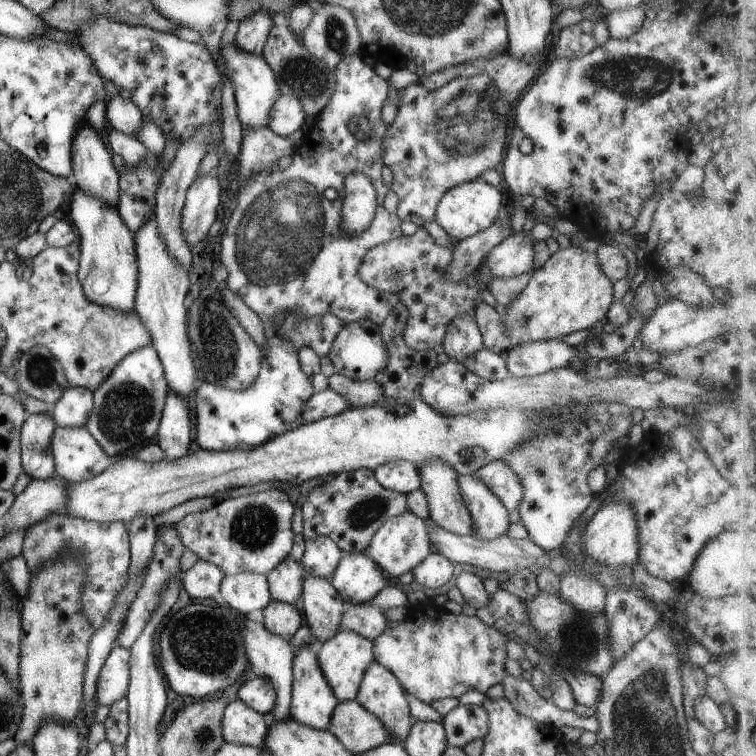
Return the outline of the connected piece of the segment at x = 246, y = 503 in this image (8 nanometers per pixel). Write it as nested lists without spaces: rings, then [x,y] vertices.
[[[270,489],[214,502],[212,508],[190,513],[176,528],[185,548],[200,559],[214,563],[225,575],[256,573],[267,575],[292,550],[294,505],[285,491]]]

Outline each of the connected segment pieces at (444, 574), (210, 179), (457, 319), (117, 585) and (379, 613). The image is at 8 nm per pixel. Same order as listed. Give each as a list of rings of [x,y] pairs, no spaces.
[[[432,552],[411,571],[413,580],[424,588],[440,588],[452,578],[455,563],[442,553]]]
[[[215,172],[196,178],[185,194],[180,217],[181,233],[194,249],[204,243],[210,226],[216,220],[216,207],[220,202],[220,182]]]
[[[472,315],[455,316],[443,338],[443,352],[454,361],[463,362],[484,346],[483,338]]]
[[[54,513],[27,528],[21,555],[24,556],[31,574],[35,573],[42,563],[65,557],[63,550],[66,547],[78,555],[85,564],[85,584],[81,594],[83,613],[91,625],[99,629],[107,621],[117,594],[129,578],[127,572],[131,561],[131,542],[127,527],[128,524],[124,521],[101,523]]]
[[[367,603],[350,606],[343,612],[340,631],[354,631],[370,640],[374,640],[386,628],[389,620],[383,608]]]

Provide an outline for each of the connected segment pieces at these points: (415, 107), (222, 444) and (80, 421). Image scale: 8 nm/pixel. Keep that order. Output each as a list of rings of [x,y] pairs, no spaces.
[[[488,73],[455,77],[436,90],[427,89],[420,82],[398,90],[397,115],[392,124],[387,125],[382,141],[382,158],[393,172],[391,189],[399,194],[396,215],[402,222],[410,221],[424,227],[424,222],[435,219],[438,201],[447,190],[466,181],[478,180],[486,169],[492,170],[503,161],[510,106],[498,101],[500,112],[460,112],[460,108],[442,108],[448,100],[466,92],[464,88],[468,88],[468,92],[476,90],[488,96],[500,95]]]
[[[269,334],[267,348],[262,349],[261,371],[245,391],[231,391],[222,384],[209,381],[202,382],[202,386],[195,392],[196,405],[196,436],[194,440],[199,447],[206,450],[225,451],[255,447],[265,443],[279,434],[298,428],[303,424],[301,418],[303,406],[314,394],[312,379],[302,370],[298,353],[290,341],[285,341],[276,334]]]
[[[68,387],[53,408],[58,427],[85,426],[93,409],[93,392],[84,387]]]

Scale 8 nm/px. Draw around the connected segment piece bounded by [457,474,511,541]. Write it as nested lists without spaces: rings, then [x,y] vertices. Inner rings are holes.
[[[458,475],[463,501],[474,524],[474,537],[491,541],[507,536],[510,526],[509,510],[502,501],[474,475]]]

